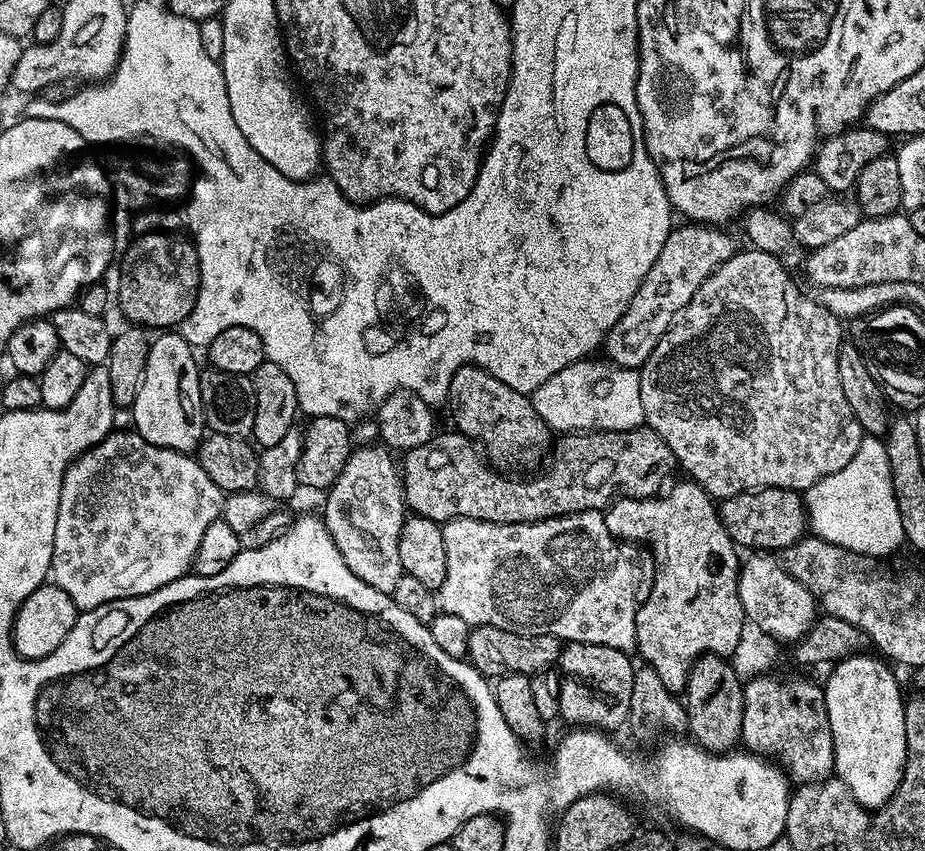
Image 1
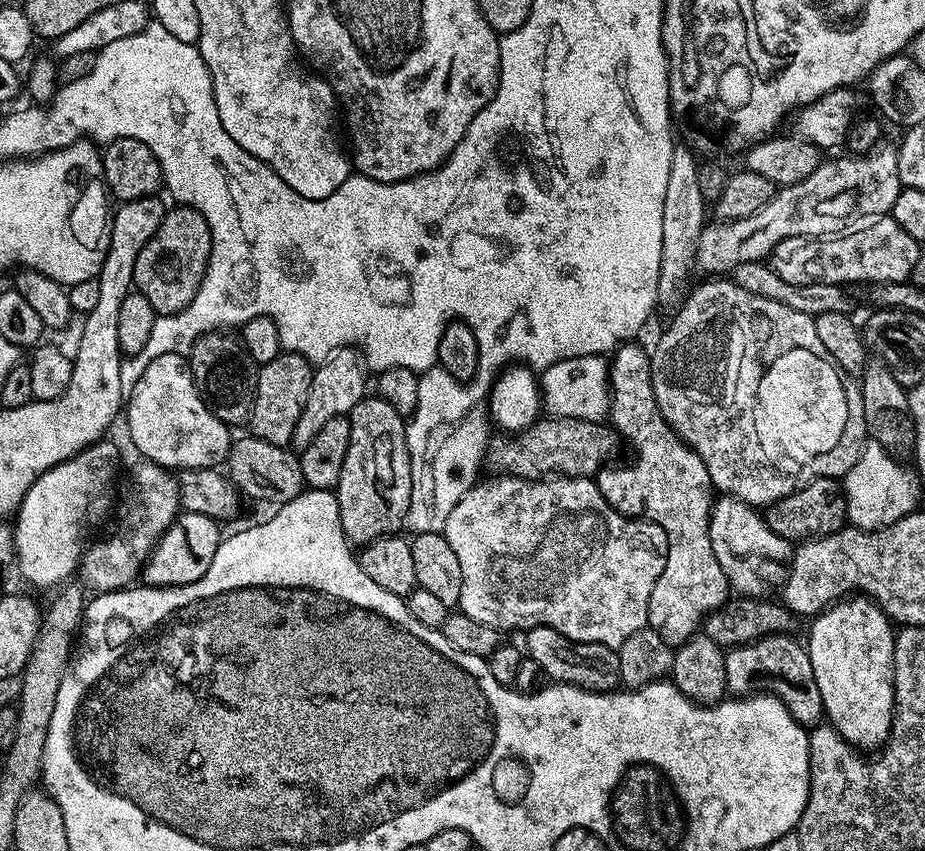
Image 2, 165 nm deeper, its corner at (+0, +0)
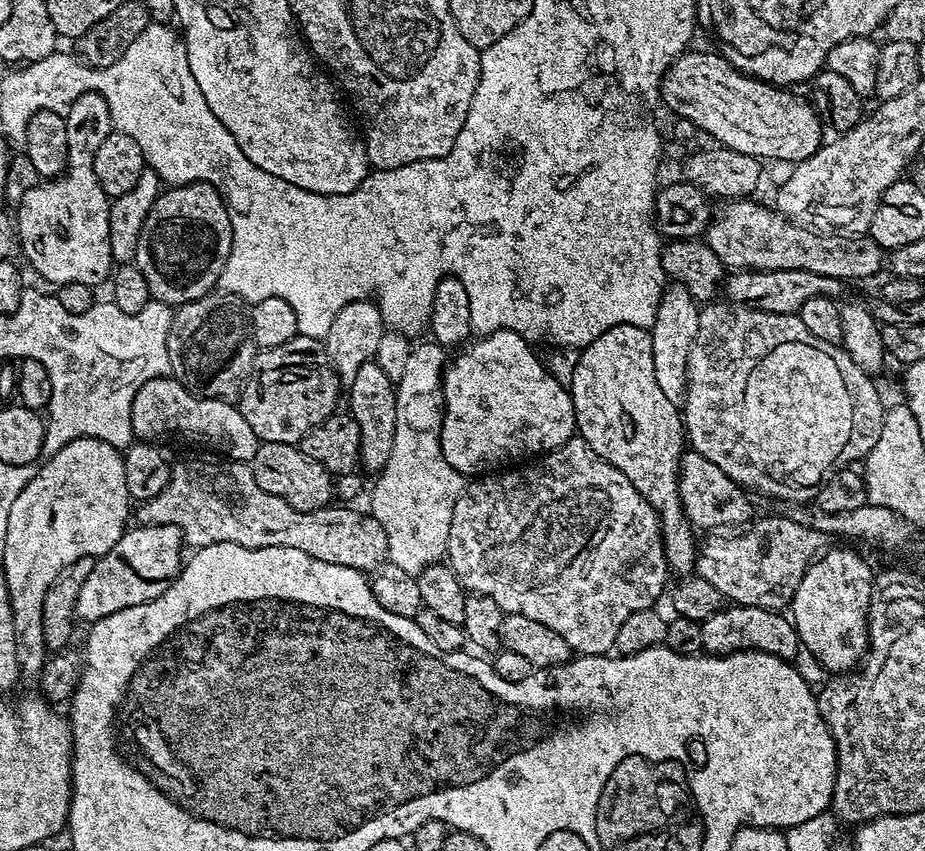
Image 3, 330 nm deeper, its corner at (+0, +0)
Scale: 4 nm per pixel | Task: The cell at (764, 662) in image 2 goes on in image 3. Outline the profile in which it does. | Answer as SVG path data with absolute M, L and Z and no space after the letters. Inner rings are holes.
M737 604L719 608L710 618L700 621L702 649L710 656L728 656L732 652L765 652L789 662L801 655L802 645L791 619L783 611Z

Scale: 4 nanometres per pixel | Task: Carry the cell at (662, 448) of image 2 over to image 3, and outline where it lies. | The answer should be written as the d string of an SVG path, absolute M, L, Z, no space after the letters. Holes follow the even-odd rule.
M625 324L614 326L610 330L606 330L606 334L602 334L597 340L586 345L580 352L578 366L574 366L574 378L570 385L570 391L572 393L572 401L574 402L574 414L576 415L576 432L588 443L590 450L594 450L594 454L598 454L598 458L610 462L610 466L614 466L614 470L622 470L622 474L626 478L630 478L630 482L634 482L634 490L638 490L638 494L642 494L642 498L646 498L646 502L650 502L650 506L660 518L660 533L664 539L664 553L668 559L669 569L673 573L691 573L696 567L698 539L696 540L697 533L694 531L691 522L689 522L688 515L684 513L684 506L680 497L680 459L683 458L686 451L684 417L678 405L662 394L661 387L658 386L657 379L654 376L653 347L651 345L649 329L639 328L638 326L626 326Z

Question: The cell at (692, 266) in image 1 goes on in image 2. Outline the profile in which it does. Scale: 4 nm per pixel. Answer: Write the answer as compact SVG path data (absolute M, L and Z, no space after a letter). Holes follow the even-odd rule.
M881 142L866 154L825 159L810 178L783 185L758 214L705 223L696 242L695 267L708 272L704 274L726 274L739 264L767 261L774 246L786 238L827 238L855 229L861 222L889 215L902 187L897 151L895 143Z

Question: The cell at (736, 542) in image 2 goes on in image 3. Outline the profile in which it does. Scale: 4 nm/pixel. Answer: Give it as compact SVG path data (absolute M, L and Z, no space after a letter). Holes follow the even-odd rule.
M691 450L685 451L680 459L680 497L684 513L688 515L693 529L732 530L737 526L747 525L754 516L748 496L749 493L729 476L722 474L722 470L718 470L718 466L710 462L710 458L702 458L702 454Z

